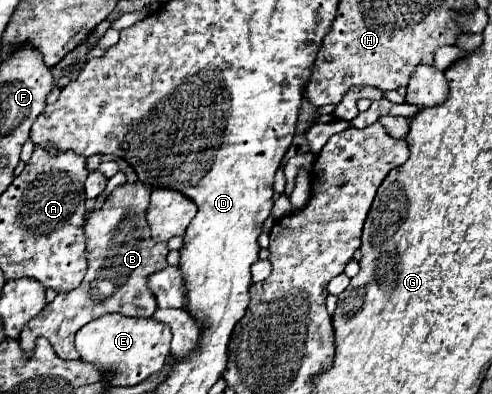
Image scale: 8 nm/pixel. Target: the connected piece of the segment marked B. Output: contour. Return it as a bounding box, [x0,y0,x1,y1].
[20,182,168,360]

